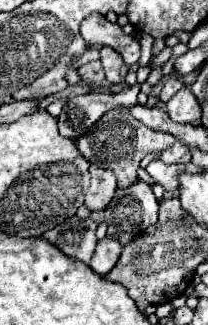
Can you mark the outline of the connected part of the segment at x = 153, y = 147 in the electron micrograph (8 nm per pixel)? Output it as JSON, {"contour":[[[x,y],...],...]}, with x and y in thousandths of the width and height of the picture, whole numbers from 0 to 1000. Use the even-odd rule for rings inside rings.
{"contour":[[[548,329],[404,422],[365,428],[365,452],[433,502],[471,502],[500,508],[500,520],[538,520],[567,545],[567,575],[615,575],[663,551],[654,526],[683,483],[740,465],[788,465],[827,452],[837,434],[846,428],[808,409],[712,397],[692,378],[644,366],[606,329]]]}

